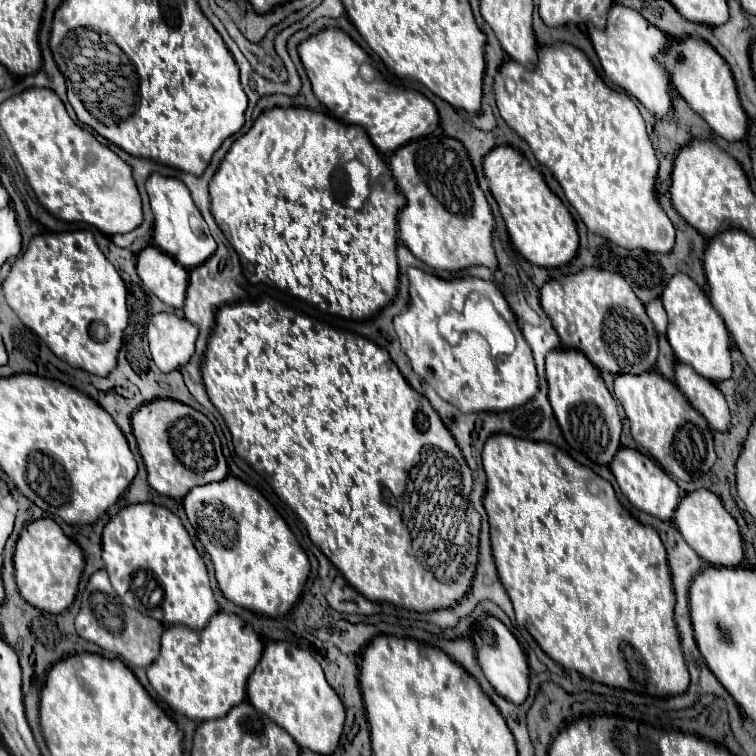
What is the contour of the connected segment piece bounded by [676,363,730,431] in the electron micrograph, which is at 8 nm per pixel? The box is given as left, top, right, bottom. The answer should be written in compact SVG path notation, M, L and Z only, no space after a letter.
M676 363L676 385L712 429L726 431L730 425L730 411L726 407L724 395L712 381L698 375L690 365Z

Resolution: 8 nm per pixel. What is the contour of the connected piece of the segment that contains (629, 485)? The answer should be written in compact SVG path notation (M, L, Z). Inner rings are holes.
M618 449L618 453L614 455L612 463L610 463L610 469L620 485L620 491L626 495L626 499L640 511L648 513L648 515L654 515L662 521L670 519L676 511L676 505L680 501L680 493L678 493L678 485L674 483L674 479L670 479L658 465L652 457L640 453L640 451L634 451L634 449Z

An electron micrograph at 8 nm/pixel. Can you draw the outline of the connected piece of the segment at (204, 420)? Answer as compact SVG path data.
M152 399L134 411L130 423L148 469L148 483L160 495L180 501L196 485L226 479L228 465L222 455L220 439L214 435L210 419L200 411L176 399Z

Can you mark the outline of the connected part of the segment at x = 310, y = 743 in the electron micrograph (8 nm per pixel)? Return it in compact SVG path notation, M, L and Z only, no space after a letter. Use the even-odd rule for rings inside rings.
M286 641L266 643L260 663L248 679L248 701L282 729L286 729L302 749L330 755L344 729L344 705L328 685L324 669L308 649Z

